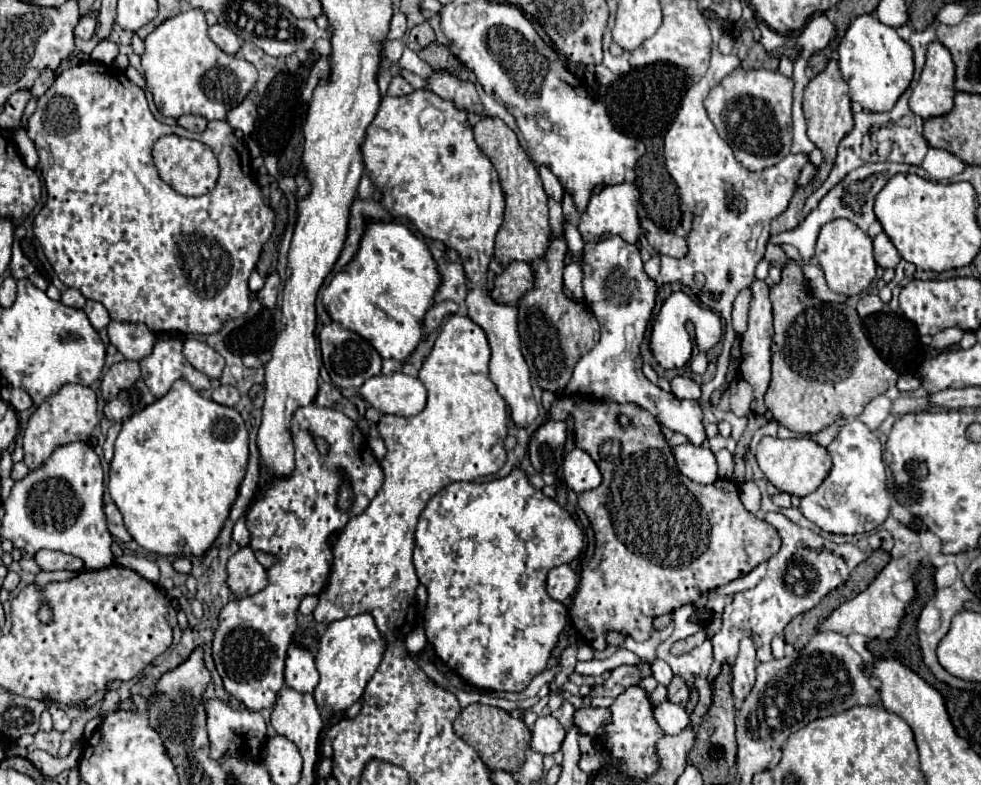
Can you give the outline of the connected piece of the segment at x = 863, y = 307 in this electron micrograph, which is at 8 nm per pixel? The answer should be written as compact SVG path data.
M863 295L861 297L861 301L859 301L859 305L857 305L857 313L861 315L861 317L867 317L867 315L871 315L871 313L879 313L883 309L883 303L881 303L881 299L877 297L877 295Z

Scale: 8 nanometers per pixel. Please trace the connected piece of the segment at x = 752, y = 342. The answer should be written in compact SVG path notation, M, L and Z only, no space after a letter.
M753 281L751 283L751 291L753 291L753 299L751 299L751 307L749 307L749 327L741 339L741 375L745 381L751 383L755 397L751 403L751 411L757 415L763 415L767 411L763 397L767 393L769 381L771 381L771 343L773 339L773 314L772 304L769 301L769 285L765 281Z

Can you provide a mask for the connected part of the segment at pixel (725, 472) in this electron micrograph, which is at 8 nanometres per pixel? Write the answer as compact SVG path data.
M721 449L715 453L717 465L719 465L719 477L731 479L733 477L733 455L727 449Z

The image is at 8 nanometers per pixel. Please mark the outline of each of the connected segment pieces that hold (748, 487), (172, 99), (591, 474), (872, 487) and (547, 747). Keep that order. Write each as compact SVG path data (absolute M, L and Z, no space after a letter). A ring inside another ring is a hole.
M745 481L741 485L741 503L751 513L759 511L759 507L761 507L761 493L759 493L759 487L753 481Z
M189 9L185 13L179 13L167 21L163 21L147 39L145 39L145 53L141 57L143 65L143 77L147 81L149 91L153 93L153 101L157 111L163 117L179 119L181 115L201 115L207 121L225 121L227 113L239 105L257 83L257 69L249 61L237 59L233 55L223 53L209 37L207 37L207 21L203 17L201 9Z
M573 449L563 463L565 483L579 495L583 491L595 489L601 483L601 473L597 463L583 451Z
M853 419L839 431L827 449L833 459L831 473L817 491L801 497L801 513L829 533L859 535L877 529L889 515L887 475L877 435L861 421Z
M549 715L539 717L533 727L531 749L541 755L553 755L561 749L563 737L565 737L565 729L555 717L549 717Z

